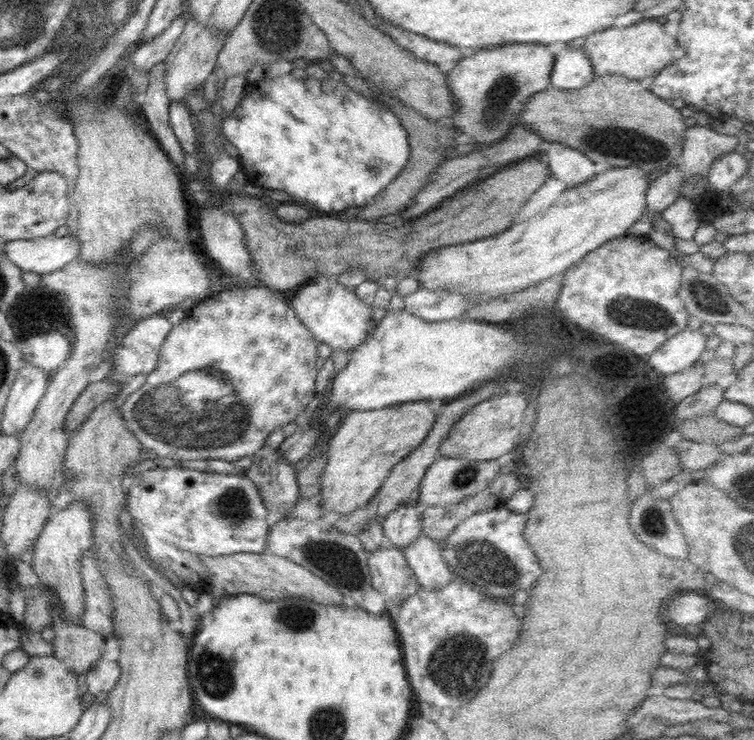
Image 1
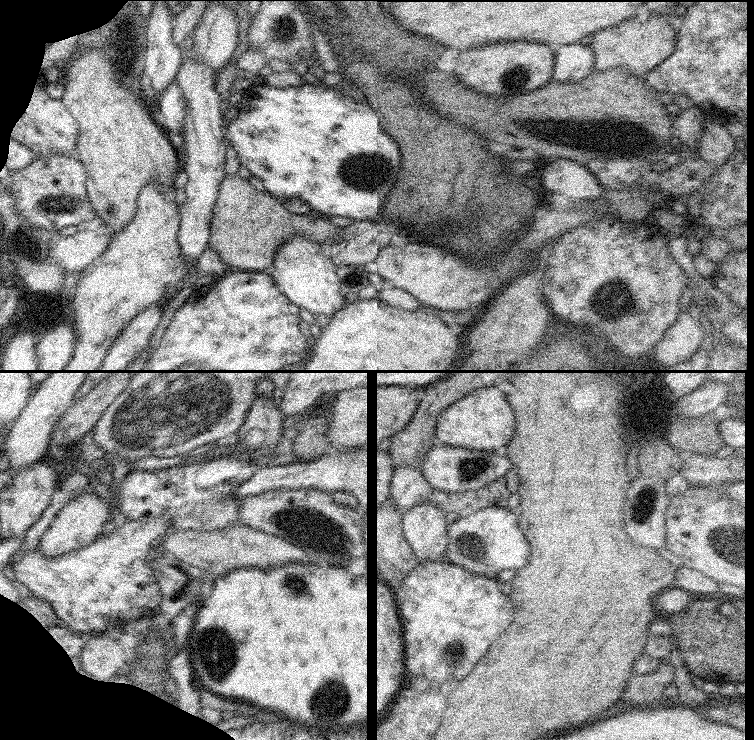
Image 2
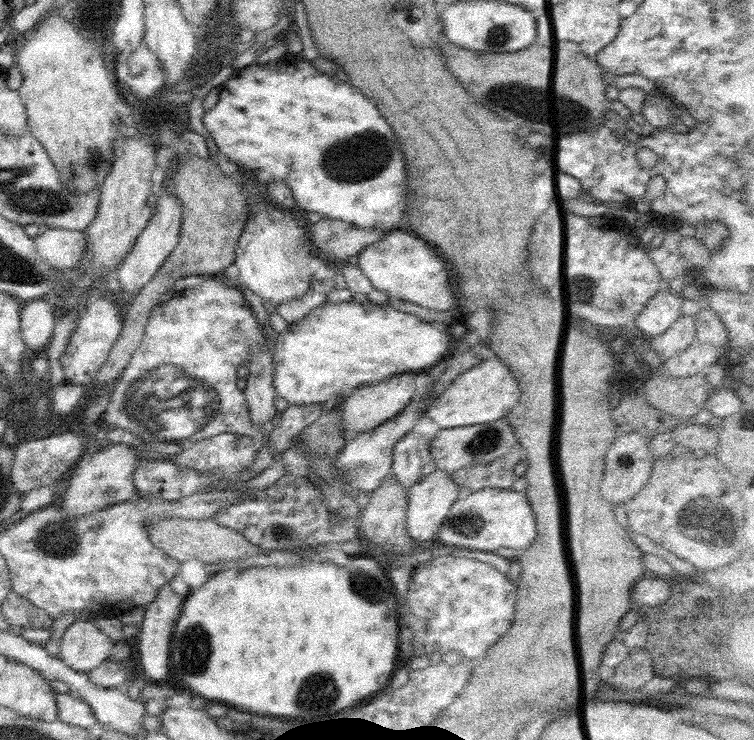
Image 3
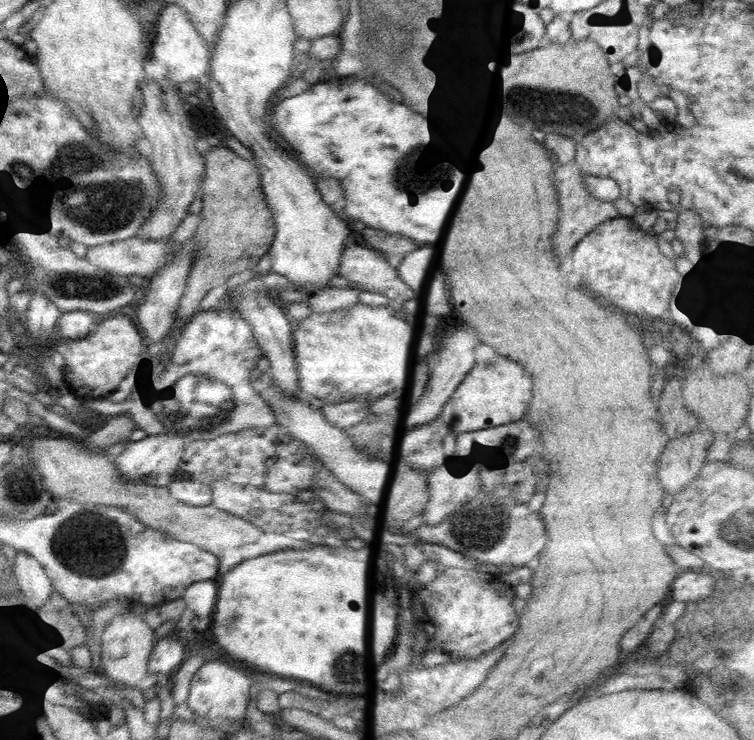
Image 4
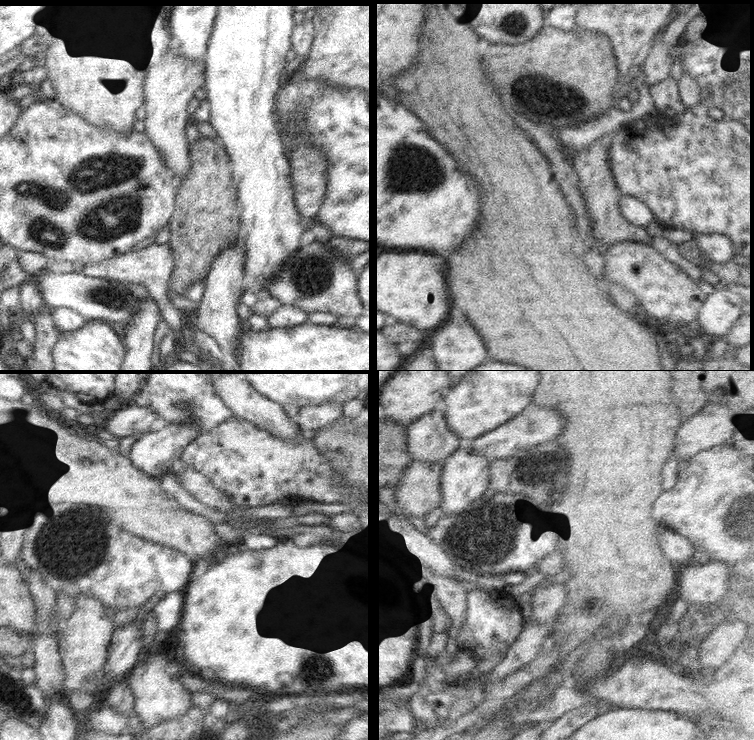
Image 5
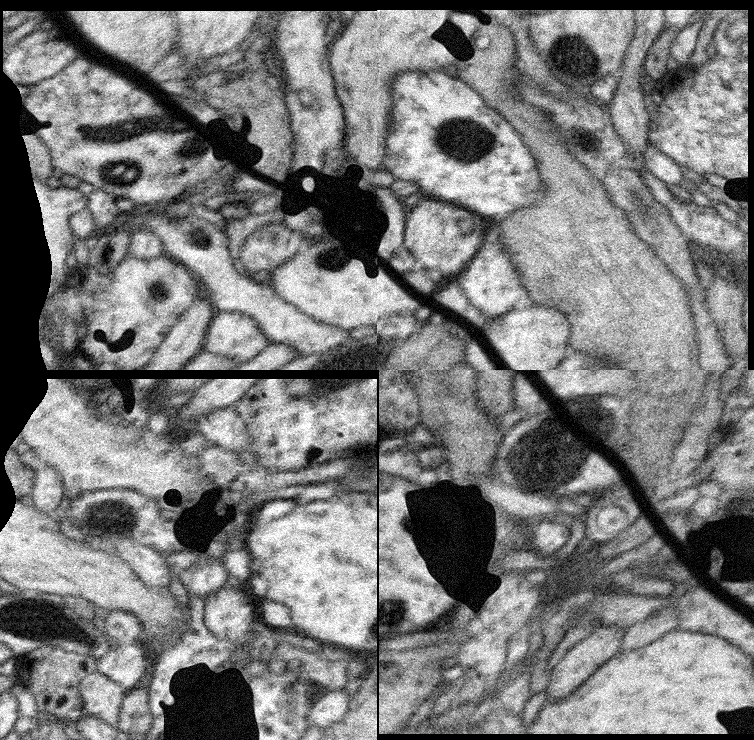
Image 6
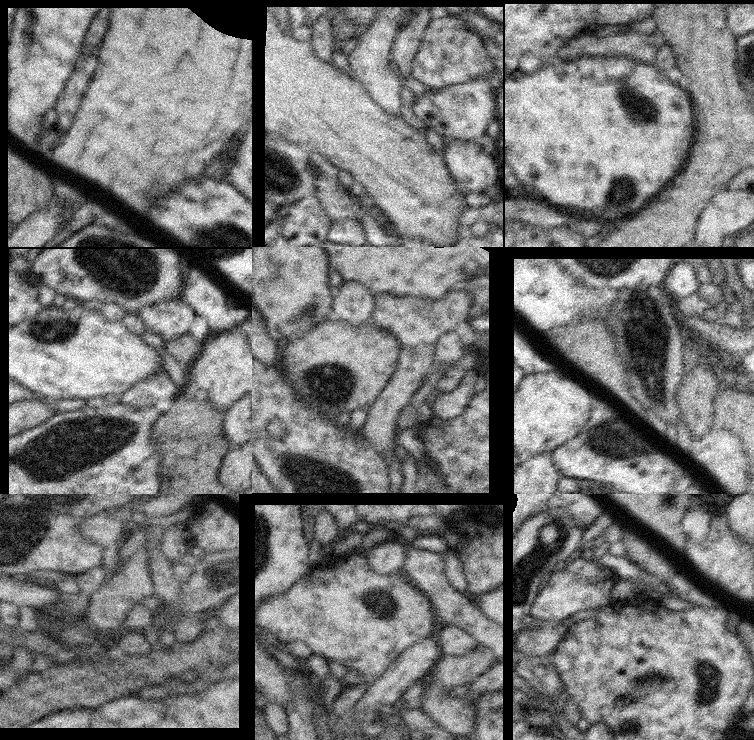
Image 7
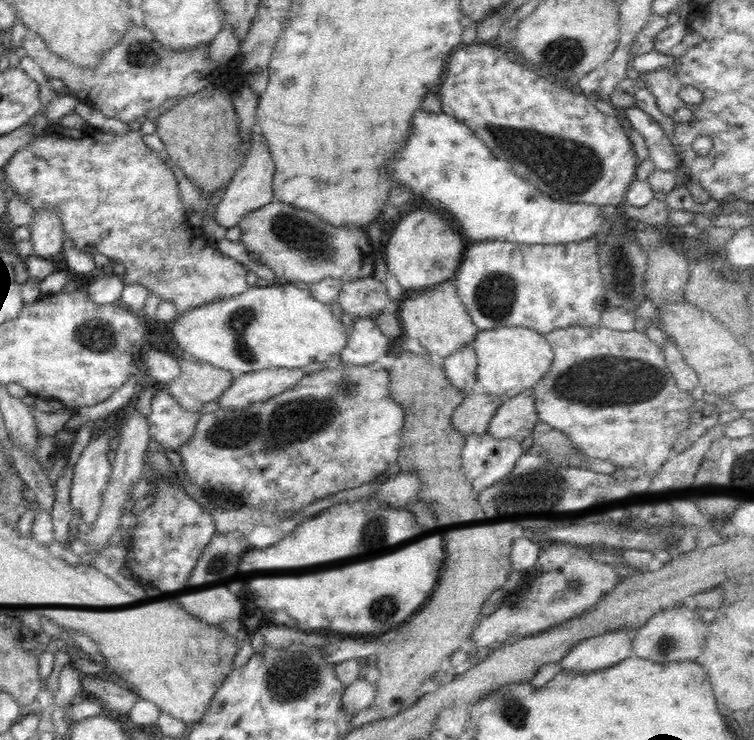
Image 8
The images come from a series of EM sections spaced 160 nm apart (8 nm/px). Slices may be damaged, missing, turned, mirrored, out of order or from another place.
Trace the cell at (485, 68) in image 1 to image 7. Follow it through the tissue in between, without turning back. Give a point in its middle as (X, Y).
(288, 272)

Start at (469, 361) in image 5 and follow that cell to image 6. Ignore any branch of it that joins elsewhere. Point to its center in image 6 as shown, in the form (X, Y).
(489, 280)

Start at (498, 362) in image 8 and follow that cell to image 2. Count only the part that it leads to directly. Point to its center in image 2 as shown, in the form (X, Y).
(484, 422)

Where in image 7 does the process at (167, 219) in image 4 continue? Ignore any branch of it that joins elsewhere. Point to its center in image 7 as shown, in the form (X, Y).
(722, 570)

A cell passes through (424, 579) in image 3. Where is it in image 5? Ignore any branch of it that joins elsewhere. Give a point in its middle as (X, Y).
(492, 624)

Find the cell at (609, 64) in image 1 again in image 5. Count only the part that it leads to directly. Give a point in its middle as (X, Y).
(637, 17)

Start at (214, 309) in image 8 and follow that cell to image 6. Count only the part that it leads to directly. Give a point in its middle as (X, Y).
(354, 286)

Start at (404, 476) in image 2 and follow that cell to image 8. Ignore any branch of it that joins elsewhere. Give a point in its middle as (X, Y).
(459, 368)

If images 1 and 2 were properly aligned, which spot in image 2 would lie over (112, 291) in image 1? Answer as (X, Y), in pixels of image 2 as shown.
(118, 287)

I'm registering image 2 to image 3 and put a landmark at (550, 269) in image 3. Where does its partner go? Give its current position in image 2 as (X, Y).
(545, 280)

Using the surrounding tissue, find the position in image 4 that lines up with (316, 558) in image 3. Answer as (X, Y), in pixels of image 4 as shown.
(348, 557)

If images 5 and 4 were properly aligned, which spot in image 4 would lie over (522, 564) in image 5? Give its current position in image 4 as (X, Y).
(519, 555)

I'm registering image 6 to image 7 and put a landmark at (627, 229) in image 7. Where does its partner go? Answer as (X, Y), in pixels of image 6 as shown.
(405, 639)

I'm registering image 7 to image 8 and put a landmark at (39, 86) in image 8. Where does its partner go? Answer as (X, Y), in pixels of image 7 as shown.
(619, 565)

